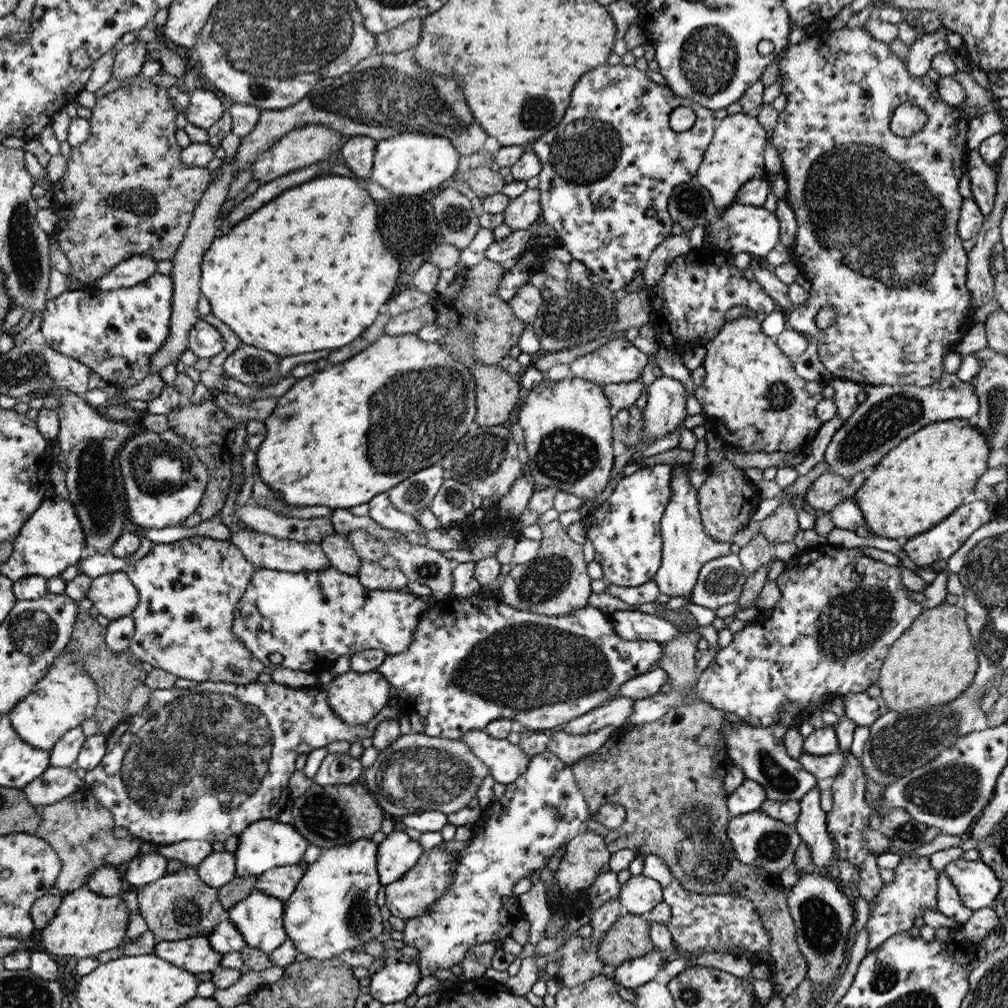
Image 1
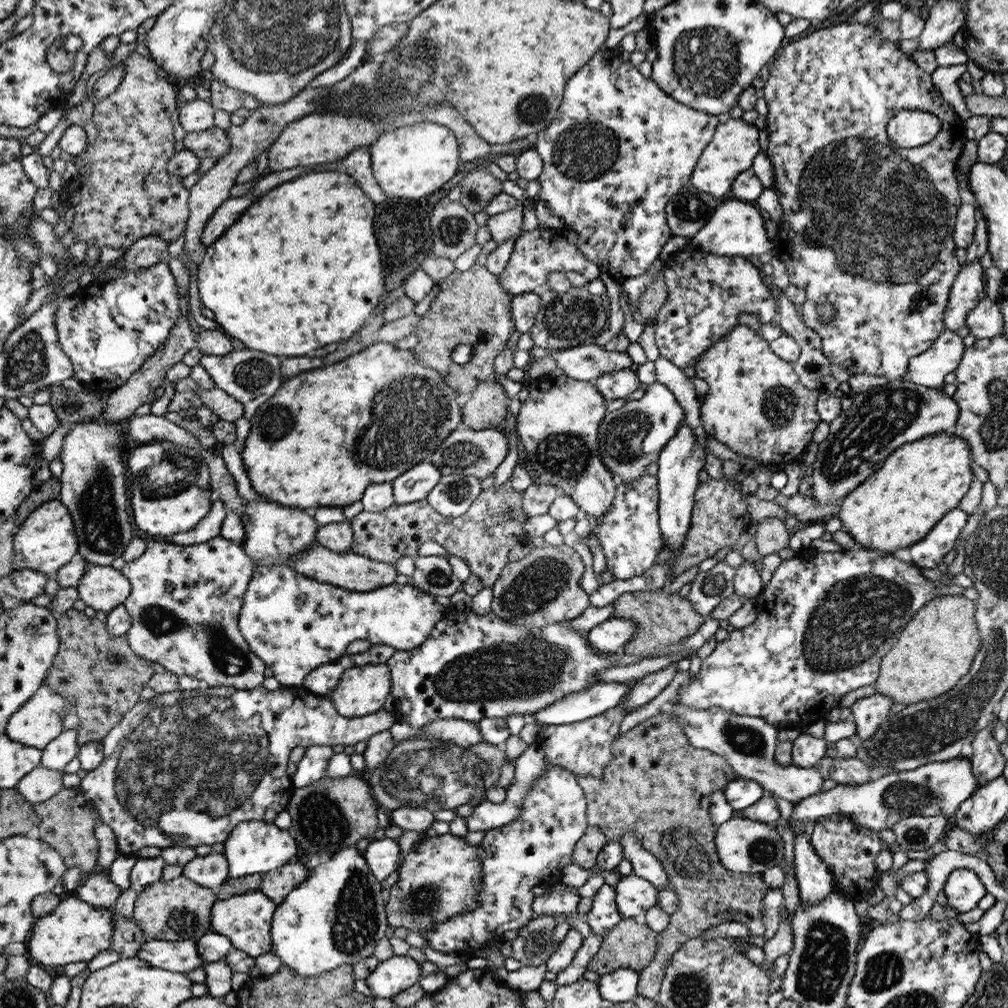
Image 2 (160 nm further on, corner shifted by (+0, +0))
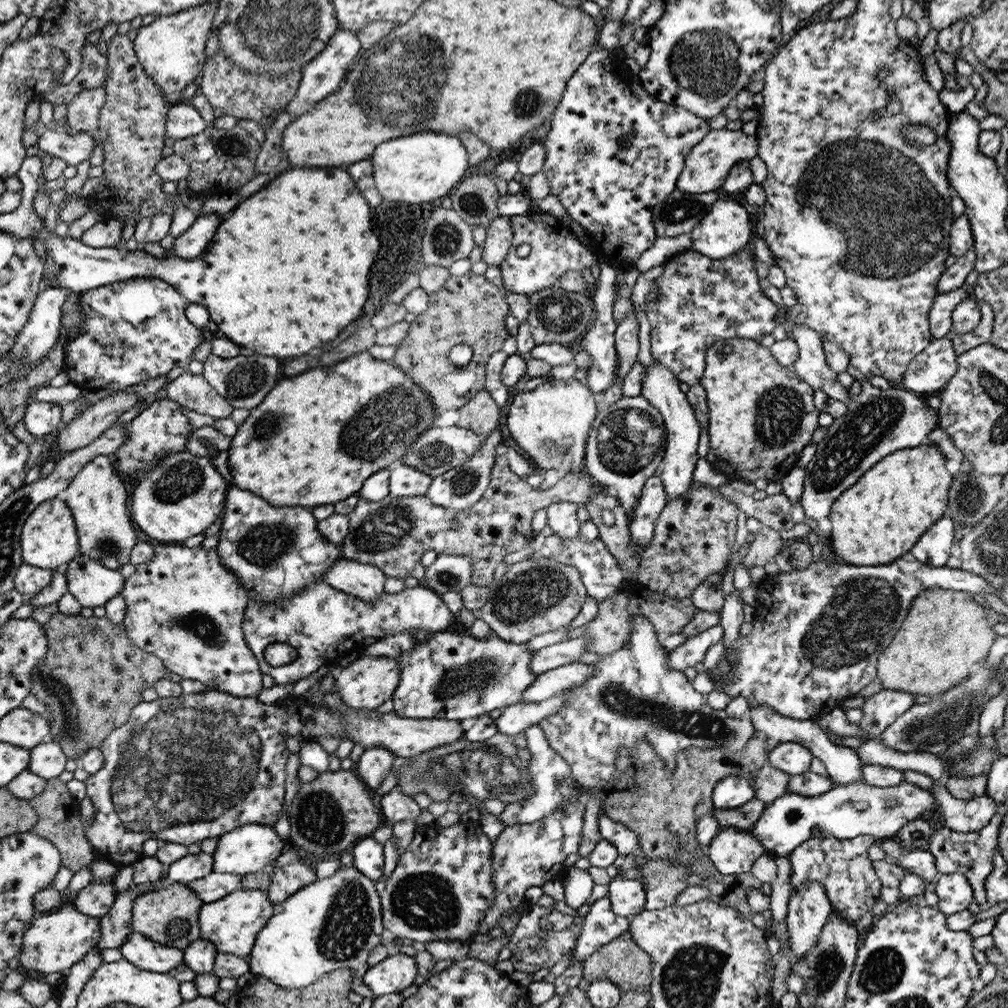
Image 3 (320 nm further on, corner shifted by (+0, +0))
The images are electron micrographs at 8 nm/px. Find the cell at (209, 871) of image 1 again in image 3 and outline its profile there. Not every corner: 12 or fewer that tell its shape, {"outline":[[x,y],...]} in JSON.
{"outline":[[210,853],[186,854],[172,862],[165,876],[191,883],[215,871]]}

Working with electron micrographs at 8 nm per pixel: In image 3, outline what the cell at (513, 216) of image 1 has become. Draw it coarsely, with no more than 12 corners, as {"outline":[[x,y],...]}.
{"outline":[[507,217],[487,228],[482,259],[500,265],[512,246]]}

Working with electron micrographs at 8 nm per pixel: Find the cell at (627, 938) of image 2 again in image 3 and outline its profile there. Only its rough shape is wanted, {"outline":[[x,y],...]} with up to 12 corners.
{"outline":[[629,930],[583,960],[583,978],[651,990],[652,959]]}

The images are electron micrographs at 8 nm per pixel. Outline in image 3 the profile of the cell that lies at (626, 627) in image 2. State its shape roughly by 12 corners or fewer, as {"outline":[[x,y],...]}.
{"outline":[[579,636],[533,651],[529,668],[541,674],[587,652]]}

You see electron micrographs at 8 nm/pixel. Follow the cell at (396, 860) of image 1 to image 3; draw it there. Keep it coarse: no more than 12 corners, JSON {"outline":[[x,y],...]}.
{"outline":[[374,837],[351,848],[354,867],[376,882],[384,849]]}

